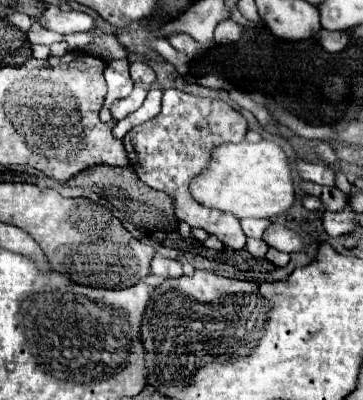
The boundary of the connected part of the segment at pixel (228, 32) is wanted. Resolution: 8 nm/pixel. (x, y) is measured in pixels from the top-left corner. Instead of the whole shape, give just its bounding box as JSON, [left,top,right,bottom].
[214,18,242,44]

